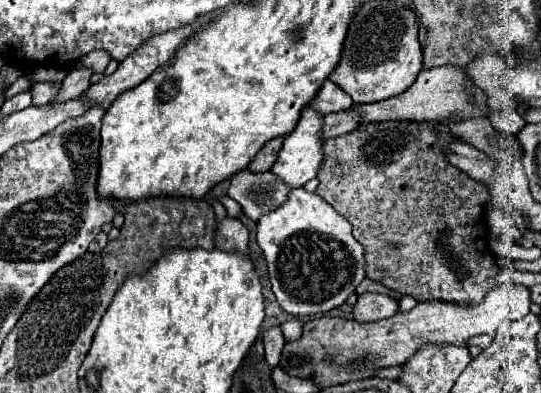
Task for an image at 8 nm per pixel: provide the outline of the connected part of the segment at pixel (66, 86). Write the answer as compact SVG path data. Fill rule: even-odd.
M90 68L70 70L62 82L62 88L60 88L60 94L56 96L56 102L66 102L70 98L78 98L80 94L84 94L90 86L90 76L92 76ZM86 76L88 76L88 80L86 80Z

